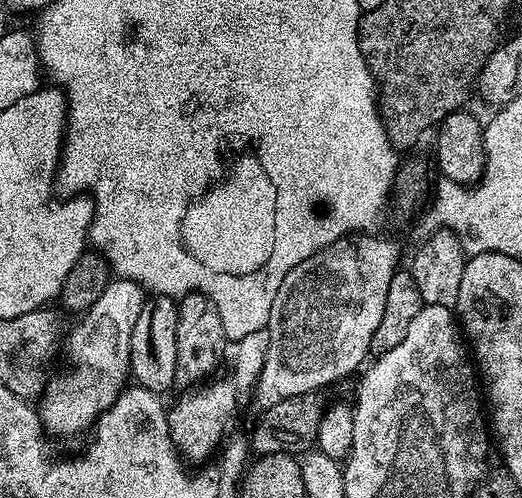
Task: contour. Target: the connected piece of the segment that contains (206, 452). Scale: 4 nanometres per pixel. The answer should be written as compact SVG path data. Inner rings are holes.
M231 377L215 379L204 381L191 389L185 390L181 394L184 396L173 407L167 408L168 428L170 429L172 443L189 464L196 463L192 465L203 464L200 463L203 459L210 458L212 454L213 458L217 454L218 448L226 439L224 430L227 429L228 422L231 421L232 414L236 411L238 392L235 379Z

